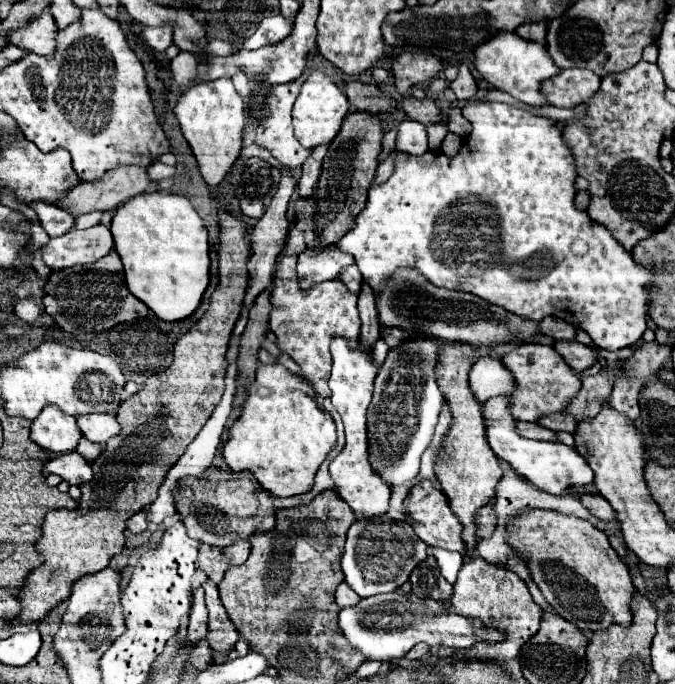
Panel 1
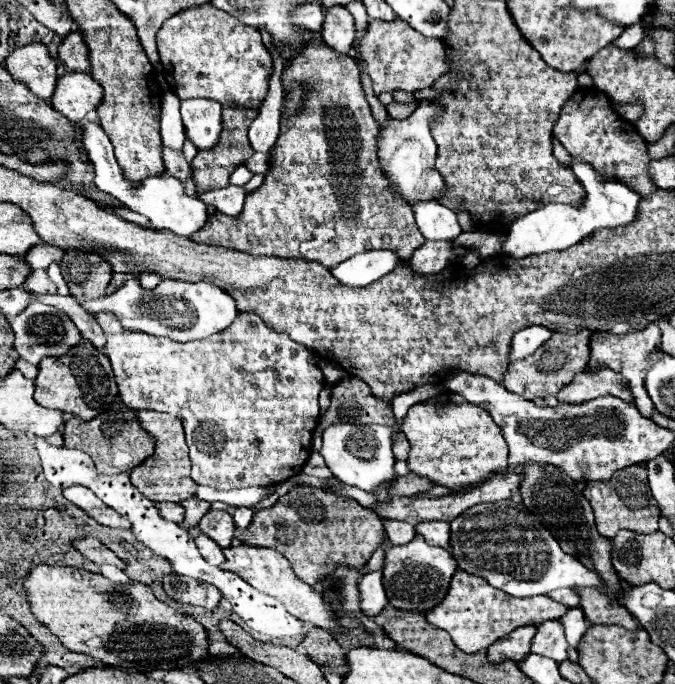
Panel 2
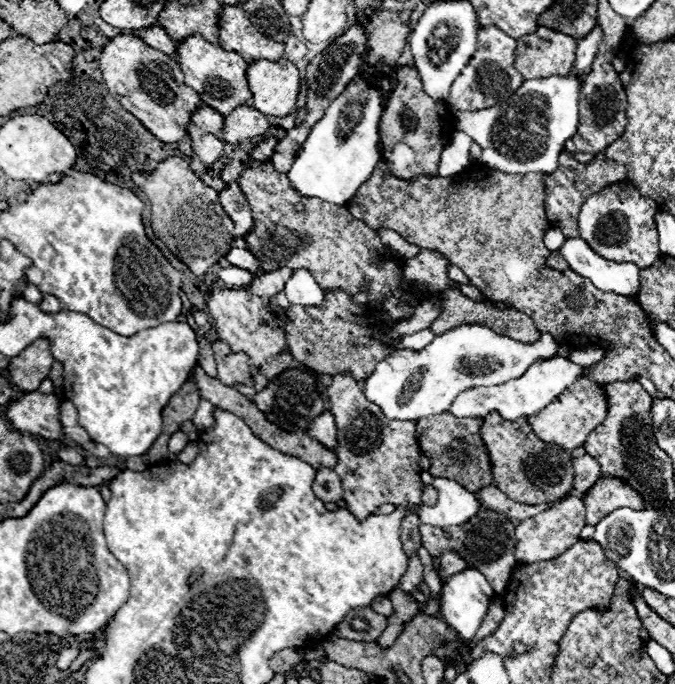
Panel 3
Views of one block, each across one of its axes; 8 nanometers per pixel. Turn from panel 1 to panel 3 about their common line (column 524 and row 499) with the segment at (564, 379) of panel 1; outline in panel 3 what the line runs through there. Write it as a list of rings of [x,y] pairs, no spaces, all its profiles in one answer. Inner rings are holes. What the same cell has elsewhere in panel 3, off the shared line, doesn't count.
[[[332,376],[332,384],[326,390],[330,412],[338,426],[338,466],[334,472],[342,476],[346,508],[356,516],[358,522],[366,520],[382,504],[414,506],[422,498],[420,480],[420,450],[416,442],[416,424],[406,420],[388,420],[380,408],[366,402],[362,386],[352,376]]]

